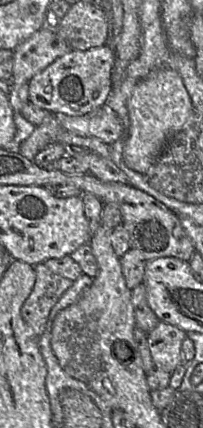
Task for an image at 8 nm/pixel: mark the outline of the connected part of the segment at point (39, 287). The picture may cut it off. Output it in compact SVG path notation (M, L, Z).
M43 263L34 267L36 281L21 308L21 316L33 333L43 334L52 307L72 285L72 281L49 270Z

